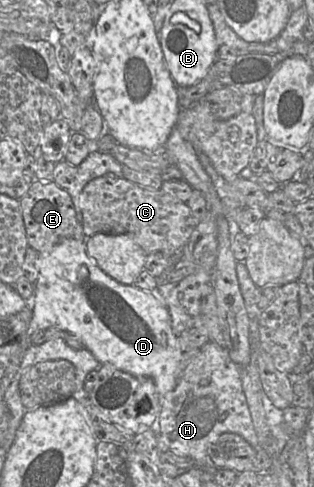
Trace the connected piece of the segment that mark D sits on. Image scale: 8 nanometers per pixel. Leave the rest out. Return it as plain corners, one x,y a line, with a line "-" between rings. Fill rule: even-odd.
77,239
63,240
50,251
40,253
37,270
34,294
26,300
32,310
30,344
33,332
58,327
77,336
100,364
111,364
133,376
149,378
161,397
176,387
180,378
179,343
172,331
168,308
157,295
157,290
145,291
134,284
125,285
112,278
89,256
85,242

